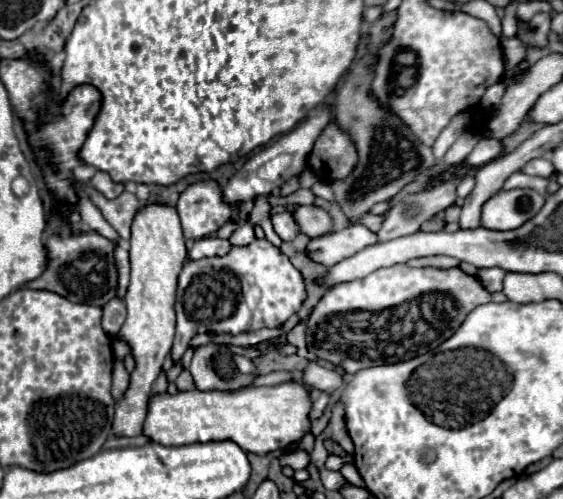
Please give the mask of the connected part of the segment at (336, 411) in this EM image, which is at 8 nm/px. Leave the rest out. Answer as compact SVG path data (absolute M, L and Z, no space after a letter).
M334 403L332 405L332 417L330 417L326 429L316 439L322 439L322 443L326 439L330 439L330 441L338 443L348 455L354 453L354 443L352 443L346 427L344 427L344 405L342 403Z

